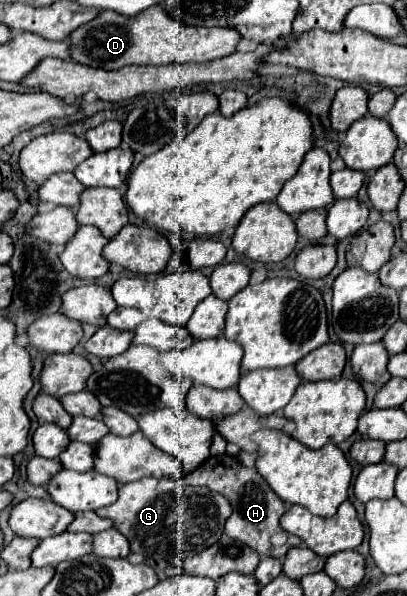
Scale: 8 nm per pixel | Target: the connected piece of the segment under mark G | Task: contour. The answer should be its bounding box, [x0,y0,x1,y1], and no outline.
[66,477,232,555]

